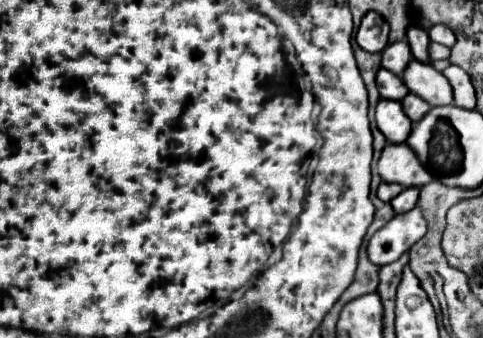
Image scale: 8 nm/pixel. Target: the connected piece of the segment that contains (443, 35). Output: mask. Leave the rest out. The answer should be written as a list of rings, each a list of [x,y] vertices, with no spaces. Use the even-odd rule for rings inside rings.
[[[434,25],[434,27],[428,31],[428,35],[430,35],[432,41],[436,41],[436,43],[440,43],[440,45],[446,45],[446,47],[454,47],[454,43],[456,43],[454,33],[452,33],[446,25]]]

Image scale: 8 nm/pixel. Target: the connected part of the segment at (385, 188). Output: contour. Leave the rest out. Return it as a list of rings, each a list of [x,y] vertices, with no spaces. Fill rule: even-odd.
[[[380,183],[380,187],[378,187],[378,199],[380,201],[390,201],[390,199],[394,199],[396,195],[400,195],[400,191],[402,191],[404,187],[400,187],[398,183]]]

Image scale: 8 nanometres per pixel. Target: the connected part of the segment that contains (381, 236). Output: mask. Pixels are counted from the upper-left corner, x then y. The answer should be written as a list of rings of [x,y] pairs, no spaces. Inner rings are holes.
[[[414,207],[408,213],[400,213],[372,235],[366,249],[368,259],[378,267],[394,263],[418,239],[422,239],[424,233],[426,233],[426,221],[422,217],[420,207]]]

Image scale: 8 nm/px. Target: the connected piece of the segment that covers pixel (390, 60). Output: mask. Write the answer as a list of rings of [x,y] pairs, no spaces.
[[[408,41],[392,43],[382,51],[382,67],[392,71],[394,75],[402,75],[410,61],[412,61],[412,51],[408,47]]]

